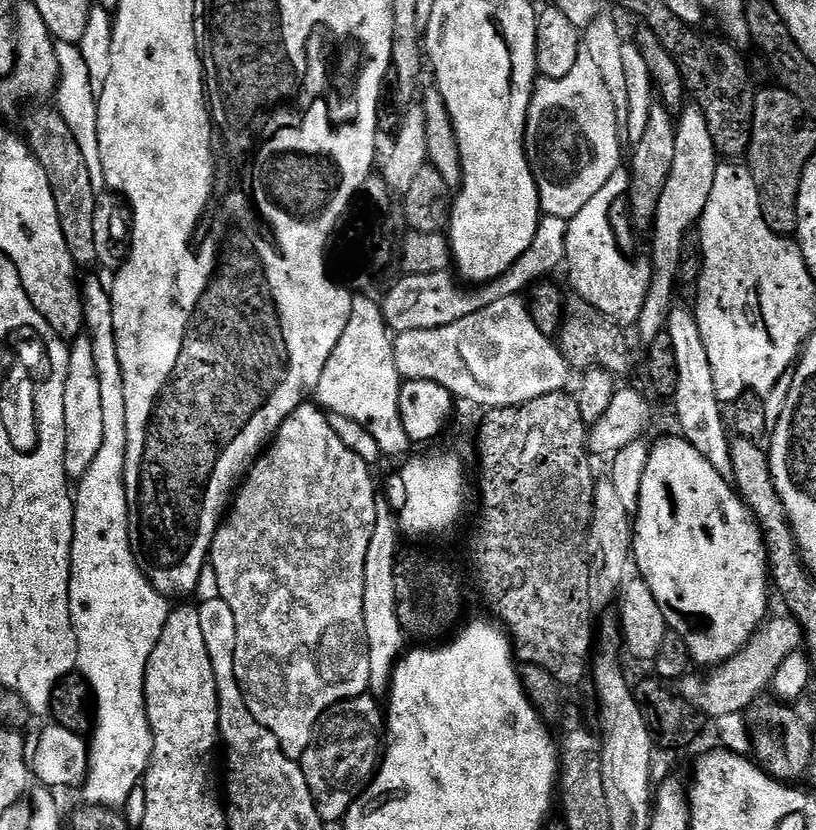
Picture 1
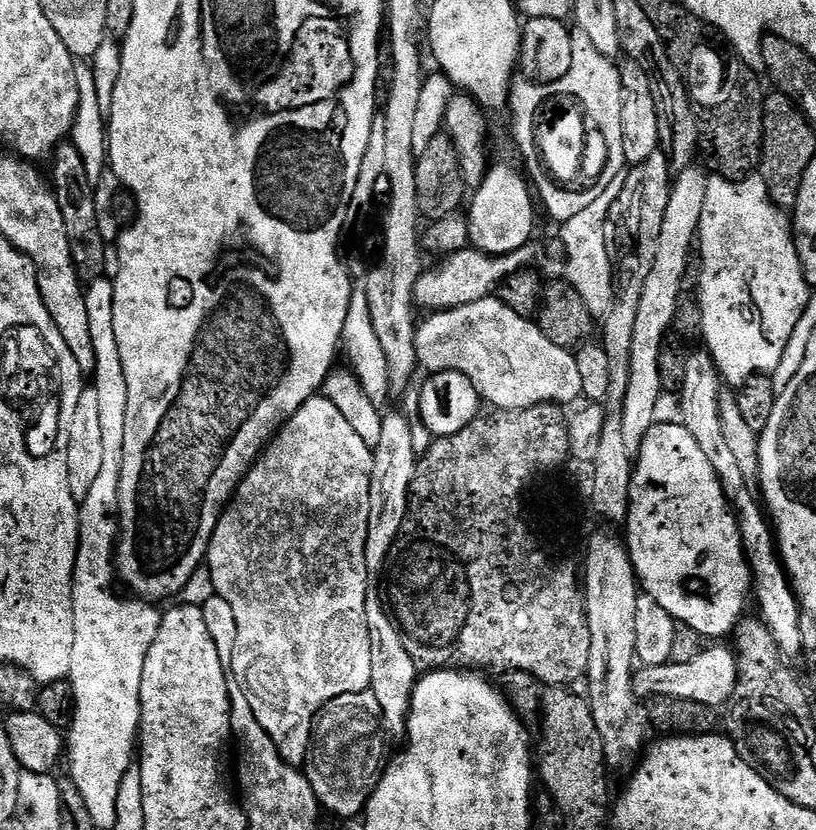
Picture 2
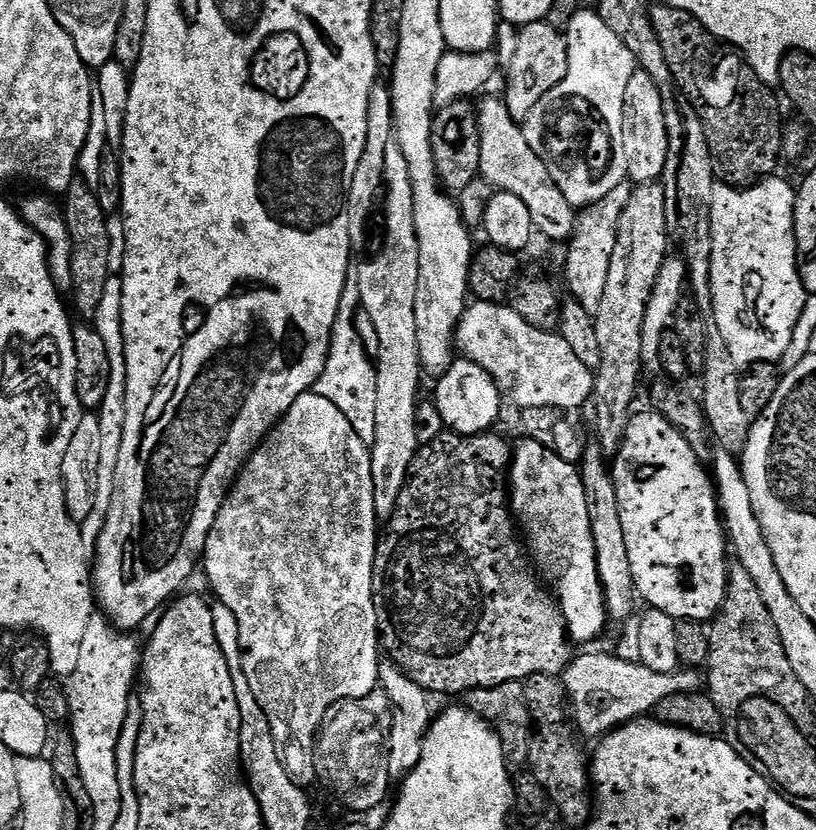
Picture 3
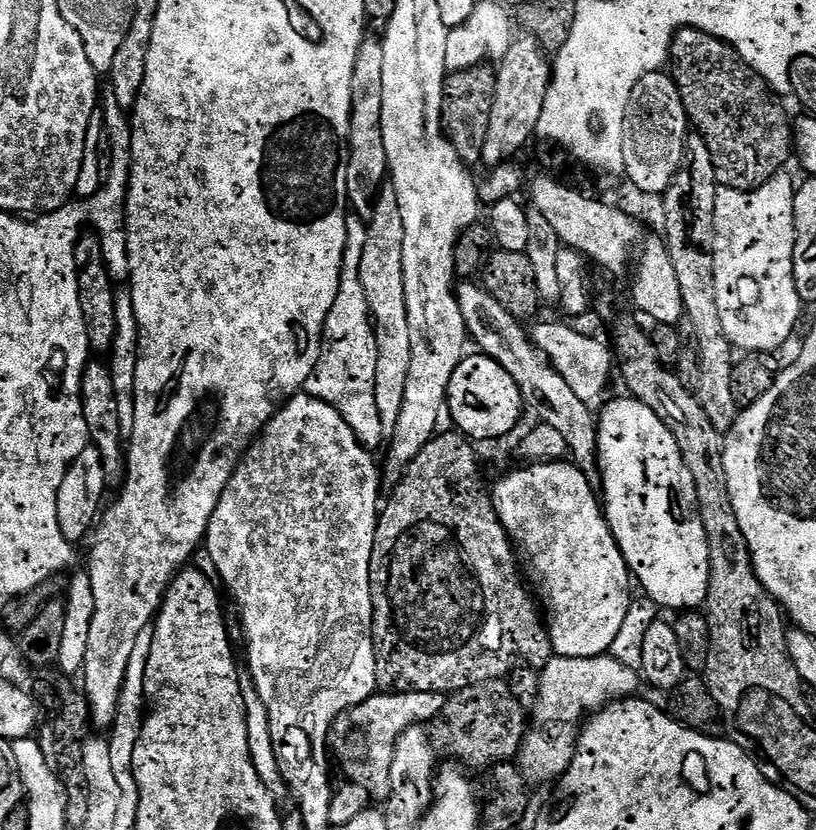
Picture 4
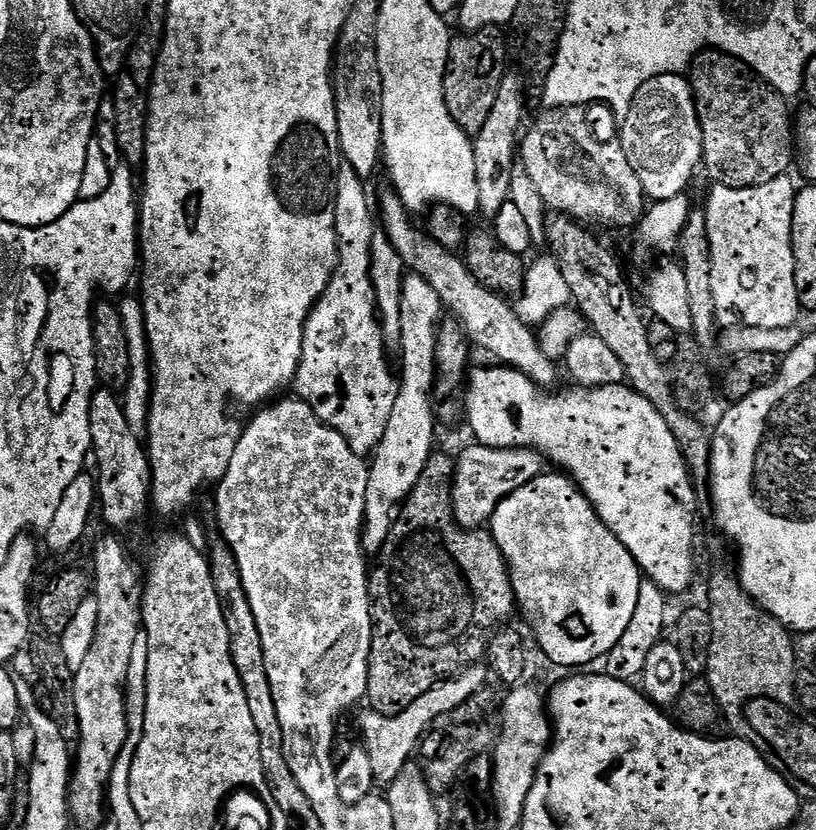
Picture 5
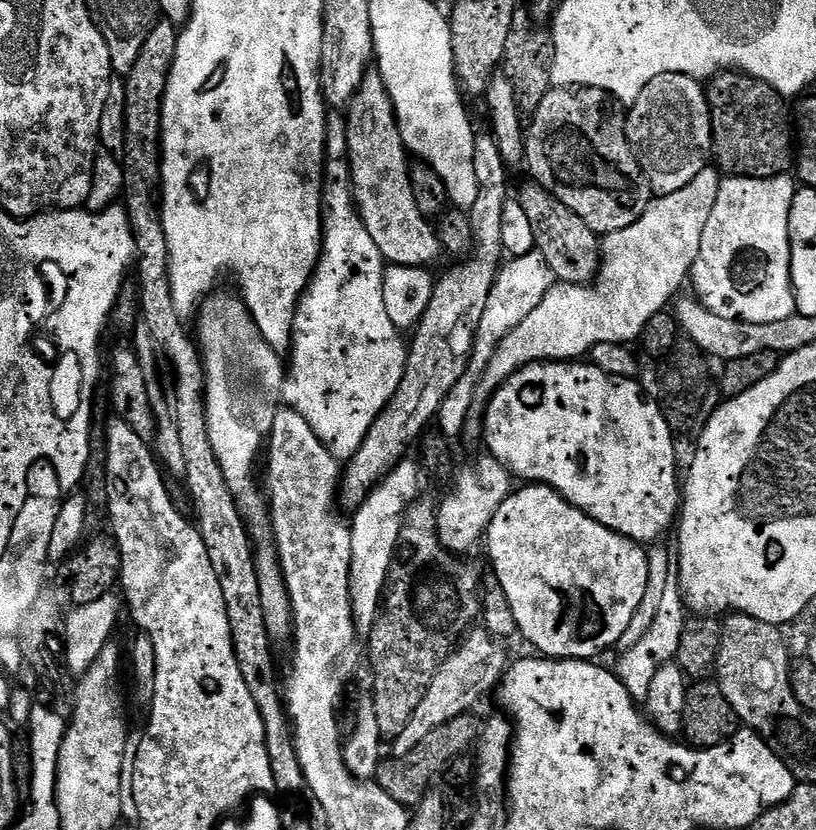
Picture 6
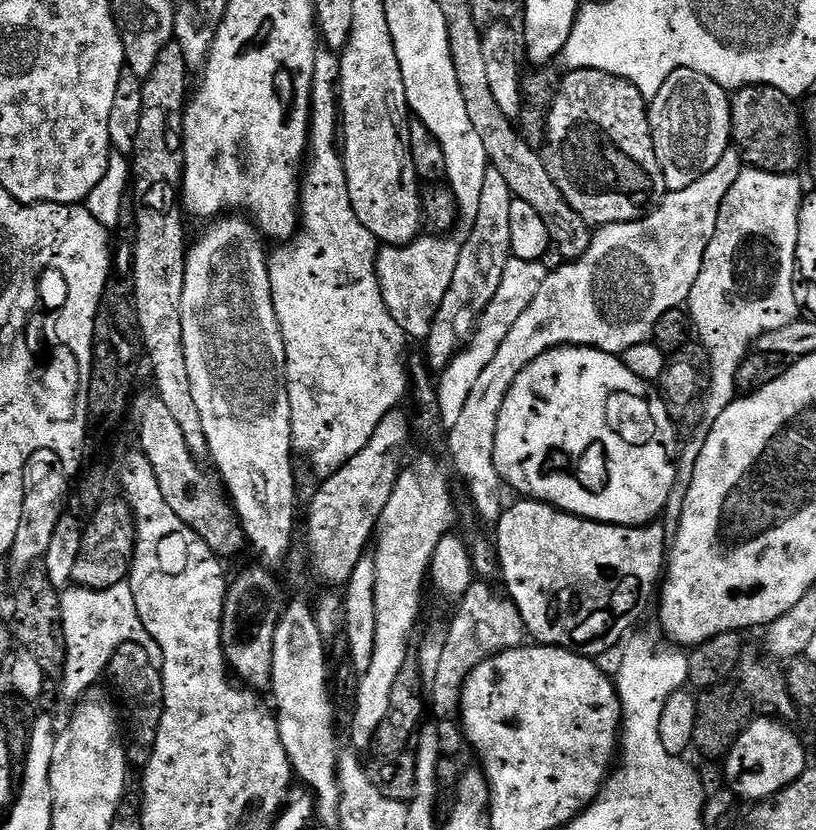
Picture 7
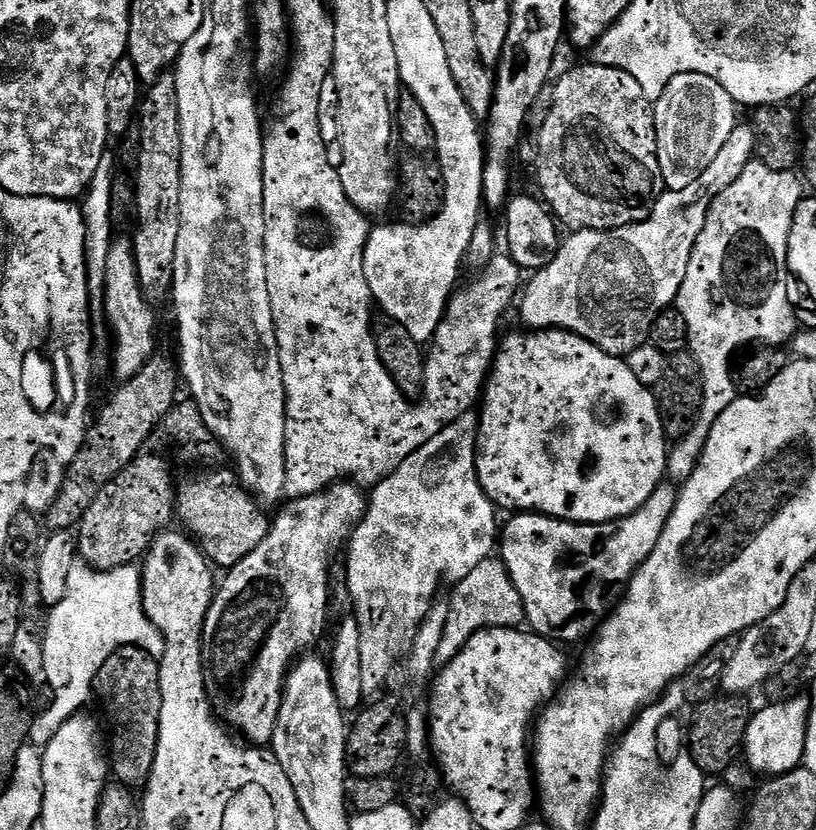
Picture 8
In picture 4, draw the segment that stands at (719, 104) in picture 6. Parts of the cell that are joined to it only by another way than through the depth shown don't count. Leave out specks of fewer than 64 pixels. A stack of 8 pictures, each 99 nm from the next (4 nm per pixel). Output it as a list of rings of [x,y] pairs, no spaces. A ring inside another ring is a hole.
[[[680,28],[672,40],[670,75],[678,86],[678,94],[684,103],[691,127],[710,146],[710,158],[714,158],[716,183],[721,188],[733,188],[739,192],[751,192],[760,188],[770,178],[785,171],[788,156],[793,155],[793,121],[783,108],[781,97],[772,87],[724,40],[714,38],[697,28]]]

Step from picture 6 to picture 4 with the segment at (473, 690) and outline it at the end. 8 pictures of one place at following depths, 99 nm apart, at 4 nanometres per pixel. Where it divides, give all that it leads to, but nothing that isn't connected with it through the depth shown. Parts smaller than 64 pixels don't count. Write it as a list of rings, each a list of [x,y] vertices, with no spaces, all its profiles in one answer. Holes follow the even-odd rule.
[[[393,692],[373,694],[369,700],[347,708],[332,724],[330,744],[340,746],[334,754],[342,754],[338,761],[347,779],[368,792],[373,801],[387,801],[390,794],[390,766],[394,762],[396,743],[407,728],[419,725],[420,720],[435,721],[446,707],[442,692]],[[348,734],[356,738],[348,738]],[[350,756],[364,758],[366,764],[350,764]]]

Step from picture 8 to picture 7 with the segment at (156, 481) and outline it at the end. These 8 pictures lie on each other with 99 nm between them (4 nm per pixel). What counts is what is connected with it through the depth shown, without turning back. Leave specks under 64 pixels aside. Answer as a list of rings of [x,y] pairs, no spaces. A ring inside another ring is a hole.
[[[122,498],[107,499],[92,513],[91,520],[83,527],[78,557],[74,562],[72,581],[79,587],[108,589],[127,579],[136,545],[136,527],[131,505]]]

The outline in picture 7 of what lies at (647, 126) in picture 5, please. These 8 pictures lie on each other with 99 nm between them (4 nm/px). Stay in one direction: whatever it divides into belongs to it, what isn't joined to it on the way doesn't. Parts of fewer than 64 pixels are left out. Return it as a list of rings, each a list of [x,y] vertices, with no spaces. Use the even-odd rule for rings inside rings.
[[[689,68],[674,70],[660,83],[660,87],[651,93],[650,103],[646,108],[648,114],[648,135],[650,152],[654,164],[660,167],[658,180],[665,184],[668,192],[686,190],[695,180],[705,176],[718,163],[730,148],[731,109],[730,96],[720,85],[710,78],[698,74]]]

